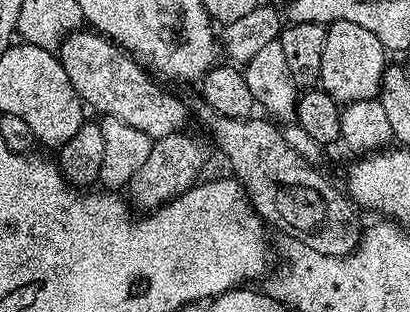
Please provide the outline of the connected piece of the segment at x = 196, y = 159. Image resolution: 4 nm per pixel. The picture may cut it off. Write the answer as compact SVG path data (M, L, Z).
M178 131L166 137L156 138L151 147L151 155L147 155L143 167L139 167L139 171L135 171L135 175L129 181L128 200L136 208L138 205L141 208L138 210L141 211L152 211L168 201L174 201L178 195L198 184L202 176L200 173L209 161L210 146L206 145L199 138L192 137L189 131Z

